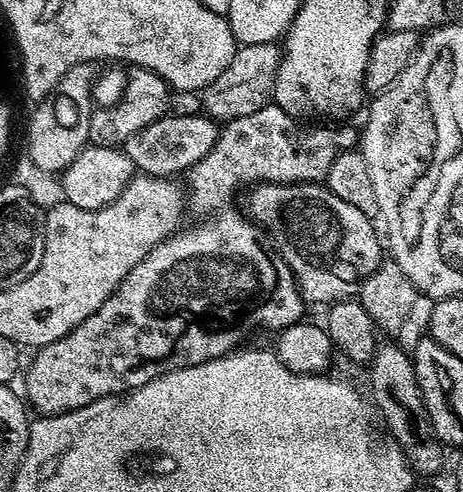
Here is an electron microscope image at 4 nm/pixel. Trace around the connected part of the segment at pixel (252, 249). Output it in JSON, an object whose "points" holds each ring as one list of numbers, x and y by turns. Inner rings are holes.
{"points":[[274,105,257,109,257,113,249,113,249,117,237,117,222,124,216,144,185,172,186,190,190,198,191,195,195,198,200,213,208,215,208,219,158,243,126,275,97,313,85,317,85,321,65,337,38,348,32,354,35,356,28,367,26,364,22,376,26,402,34,410,36,407,43,417,76,411,101,397,126,395,145,385,143,379,139,379,139,371,147,371,149,381,169,373,167,359,175,355,175,347,179,347,179,343,183,343,183,335,191,335,191,331,207,331,207,327,211,327,211,331,235,331,235,327,243,327,249,337,254,336,256,332,251,327,251,315,255,315,259,307,267,307,267,303,271,303,271,295,275,295,275,287,283,283,283,279,271,279,271,271,279,275,279,271,290,271,291,267,279,258,278,250,273,249,263,228,251,222,242,210,235,211,231,202,239,190,242,192,256,183,317,183,326,180,333,161,337,161,341,153,352,150,357,143,356,128,354,131,343,126,347,125,300,121]]}

